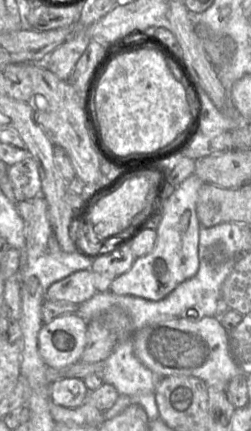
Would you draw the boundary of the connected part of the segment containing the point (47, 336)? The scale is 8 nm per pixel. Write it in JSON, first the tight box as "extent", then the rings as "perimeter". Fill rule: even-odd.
{"extent":[38,314,88,368],"perimeter":[[[76,314],[58,316],[43,324],[38,333],[38,350],[50,368],[77,363],[87,342],[88,323]]]}

